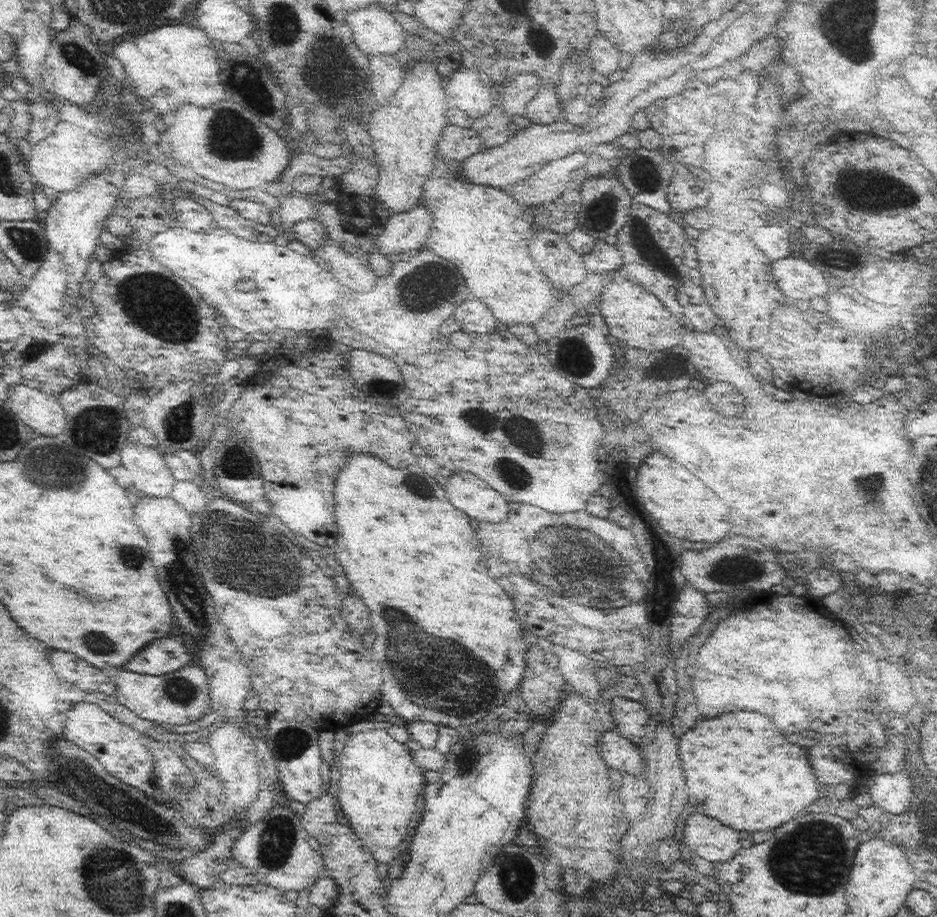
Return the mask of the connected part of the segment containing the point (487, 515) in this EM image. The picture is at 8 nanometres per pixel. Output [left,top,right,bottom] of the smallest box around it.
[438,473,510,524]

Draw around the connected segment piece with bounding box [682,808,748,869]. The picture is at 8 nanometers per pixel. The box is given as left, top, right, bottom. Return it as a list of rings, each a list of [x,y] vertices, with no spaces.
[[[690,808],[682,821],[685,835],[682,843],[696,854],[697,861],[704,869],[714,862],[734,858],[748,839],[746,834],[738,834],[735,827],[730,828],[718,818],[710,818],[706,814],[694,814]]]

